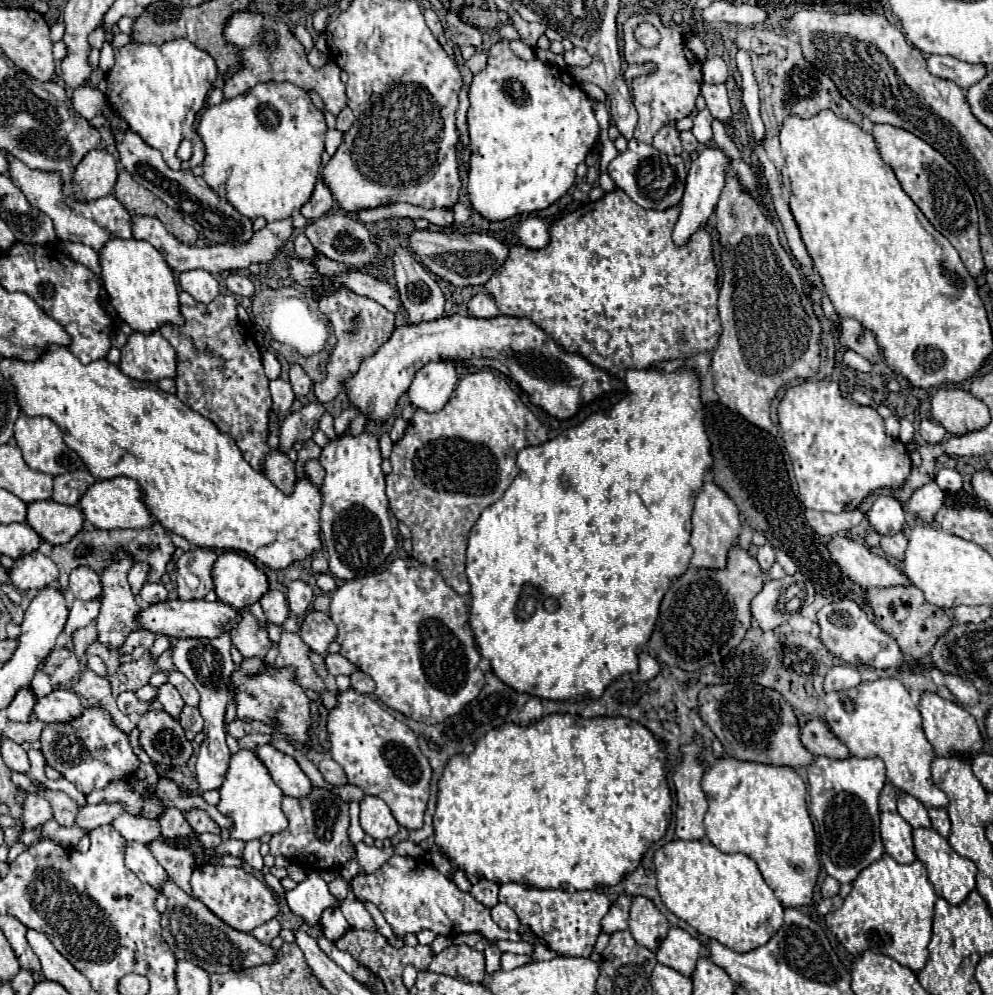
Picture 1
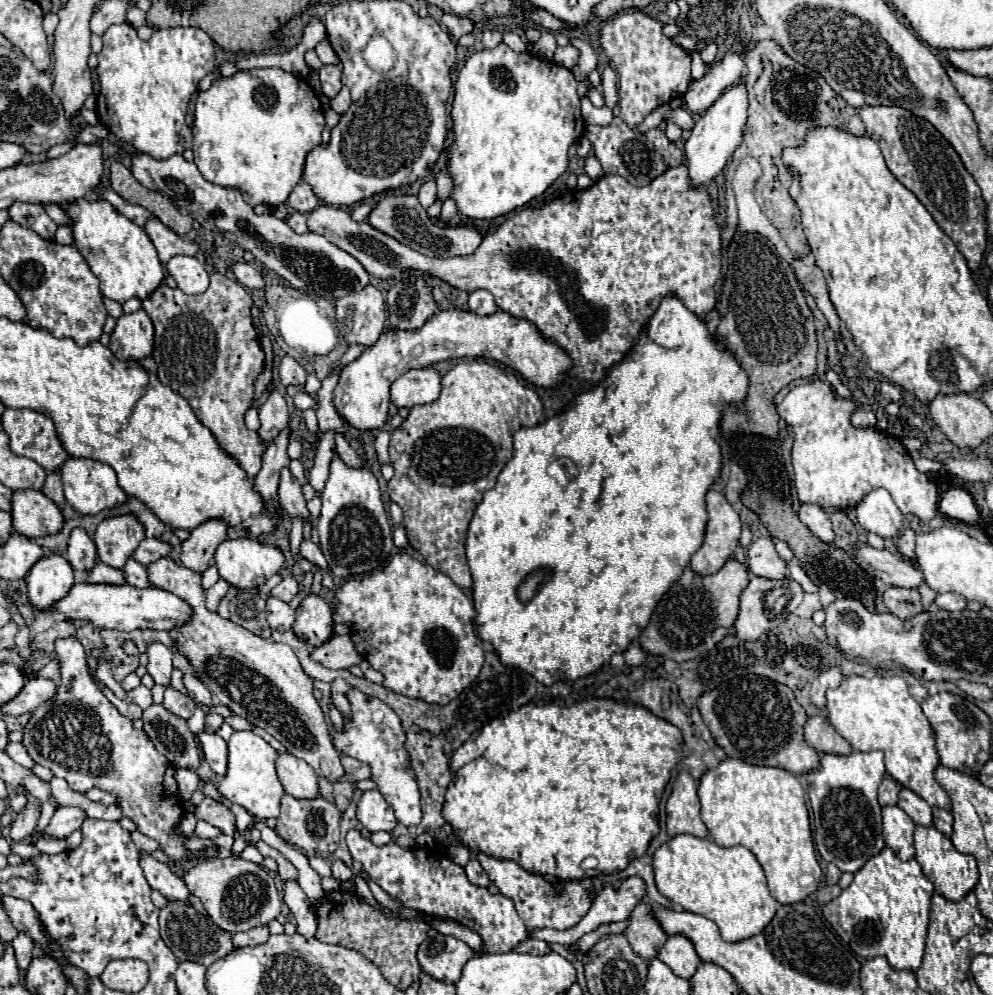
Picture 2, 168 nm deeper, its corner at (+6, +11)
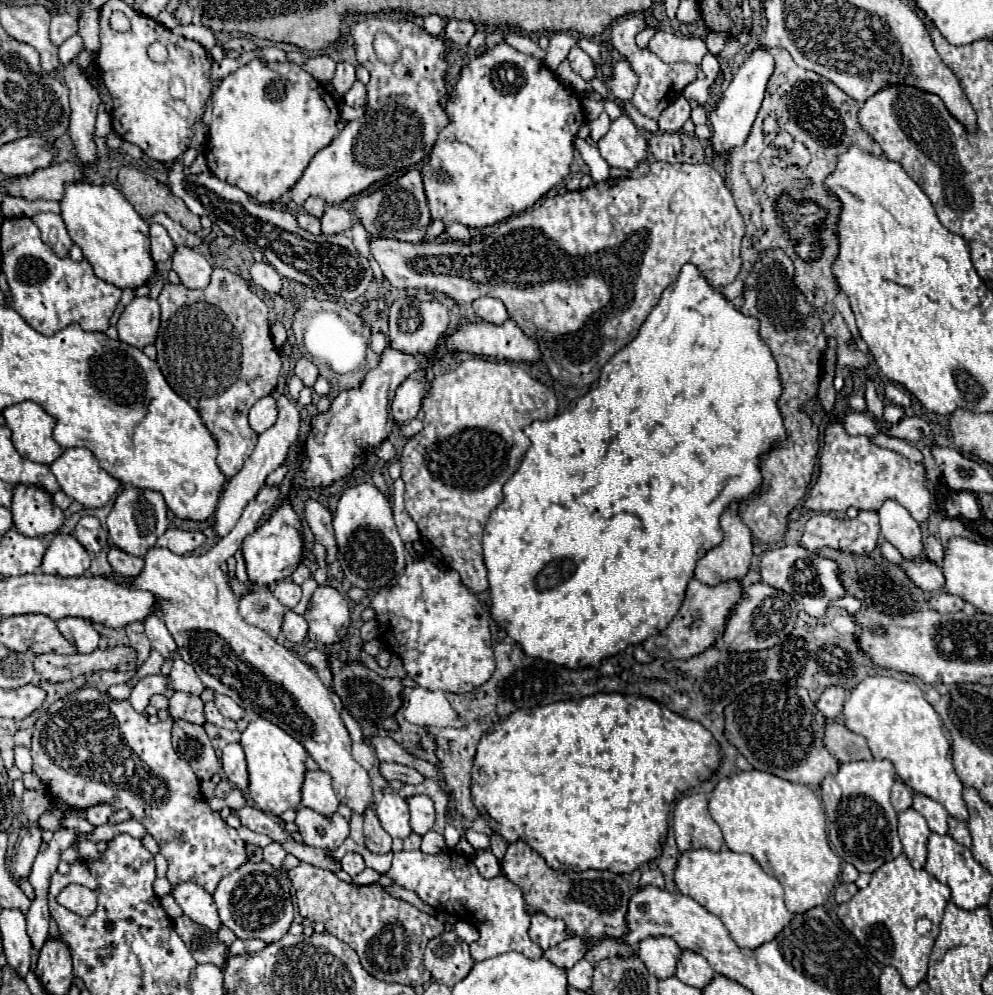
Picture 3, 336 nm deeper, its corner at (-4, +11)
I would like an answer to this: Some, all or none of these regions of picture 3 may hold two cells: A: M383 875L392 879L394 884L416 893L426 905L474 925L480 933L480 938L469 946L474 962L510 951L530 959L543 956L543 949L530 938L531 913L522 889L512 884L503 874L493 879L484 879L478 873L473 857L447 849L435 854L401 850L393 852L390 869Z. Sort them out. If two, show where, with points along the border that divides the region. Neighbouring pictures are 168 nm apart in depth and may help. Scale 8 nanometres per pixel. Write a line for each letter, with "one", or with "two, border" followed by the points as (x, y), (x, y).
A: one

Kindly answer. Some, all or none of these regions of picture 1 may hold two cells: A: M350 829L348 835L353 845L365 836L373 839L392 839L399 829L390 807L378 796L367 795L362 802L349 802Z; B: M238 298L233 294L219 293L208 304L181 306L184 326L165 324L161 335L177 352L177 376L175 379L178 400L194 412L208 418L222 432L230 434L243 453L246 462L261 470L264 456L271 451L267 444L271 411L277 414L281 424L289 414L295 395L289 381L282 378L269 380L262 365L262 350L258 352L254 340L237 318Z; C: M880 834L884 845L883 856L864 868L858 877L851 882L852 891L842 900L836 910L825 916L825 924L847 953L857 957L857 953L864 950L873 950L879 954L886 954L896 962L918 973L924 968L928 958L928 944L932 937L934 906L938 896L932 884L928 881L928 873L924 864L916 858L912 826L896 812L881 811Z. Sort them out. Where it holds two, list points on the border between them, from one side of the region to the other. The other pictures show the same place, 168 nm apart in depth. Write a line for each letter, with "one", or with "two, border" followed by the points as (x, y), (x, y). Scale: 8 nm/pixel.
A: two, border (359, 802), (358, 823), (367, 835)
B: two, border (269, 380), (268, 389), (272, 410)
C: two, border (885, 853), (889, 853), (900, 863), (910, 863), (917, 859)

